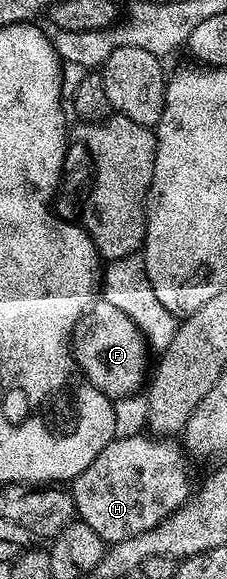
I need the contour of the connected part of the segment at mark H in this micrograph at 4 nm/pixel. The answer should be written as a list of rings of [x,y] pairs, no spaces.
[[[137,435],[135,437],[116,437],[106,447],[102,447],[102,451],[98,455],[98,459],[94,459],[94,463],[90,463],[90,467],[86,467],[86,471],[82,471],[82,475],[73,477],[70,482],[70,492],[72,494],[72,502],[76,508],[76,516],[79,520],[86,522],[90,527],[94,527],[94,531],[98,531],[98,535],[106,543],[113,541],[121,541],[122,539],[130,539],[134,535],[142,535],[144,531],[150,531],[154,527],[158,527],[160,523],[165,521],[174,511],[181,509],[194,493],[192,487],[192,477],[188,474],[188,461],[190,457],[187,452],[179,444],[176,445],[172,439],[157,439],[155,436]]]

